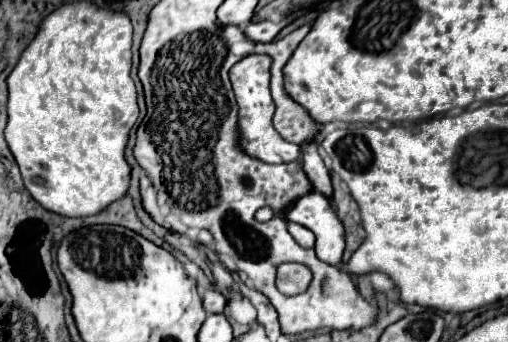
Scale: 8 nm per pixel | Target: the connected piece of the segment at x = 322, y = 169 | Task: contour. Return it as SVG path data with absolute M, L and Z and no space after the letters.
M305 144L303 148L303 162L305 162L305 172L309 176L309 180L315 186L315 192L321 192L323 196L331 196L333 188L331 188L331 178L329 178L329 170L323 164L319 152L317 152L317 144Z

